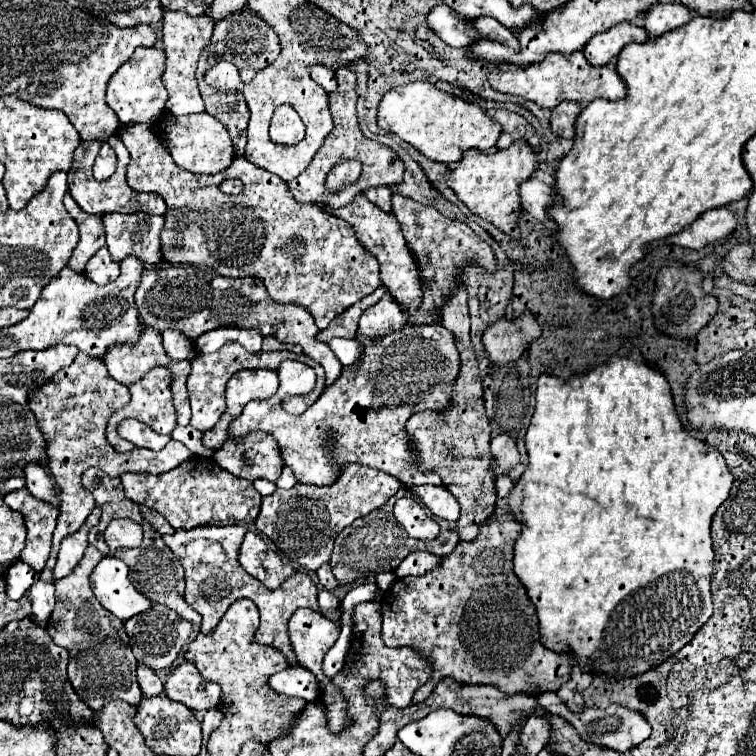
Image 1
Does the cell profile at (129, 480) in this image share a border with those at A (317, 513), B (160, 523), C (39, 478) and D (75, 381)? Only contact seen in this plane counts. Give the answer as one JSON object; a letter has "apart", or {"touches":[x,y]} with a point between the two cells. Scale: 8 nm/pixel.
{"A":{"touches":[259,509]},"B":{"touches":[158,513]},"C":"apart","D":{"touches":[157,473]}}

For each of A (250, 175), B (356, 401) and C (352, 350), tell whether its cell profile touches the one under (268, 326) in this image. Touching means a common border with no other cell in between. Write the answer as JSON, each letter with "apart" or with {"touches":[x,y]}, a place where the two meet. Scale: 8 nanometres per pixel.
{"A":{"touches":[264,287]},"B":{"touches":[336,378]},"C":{"touches":[335,355]}}

